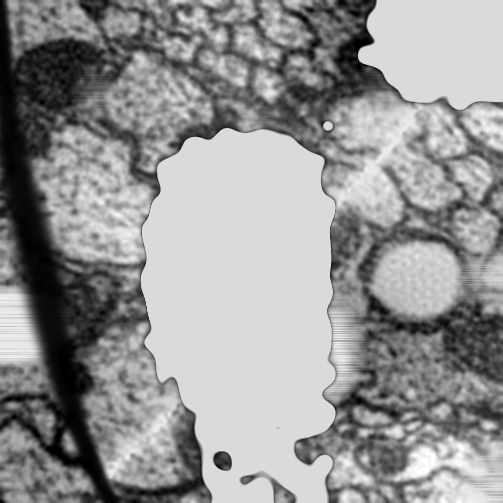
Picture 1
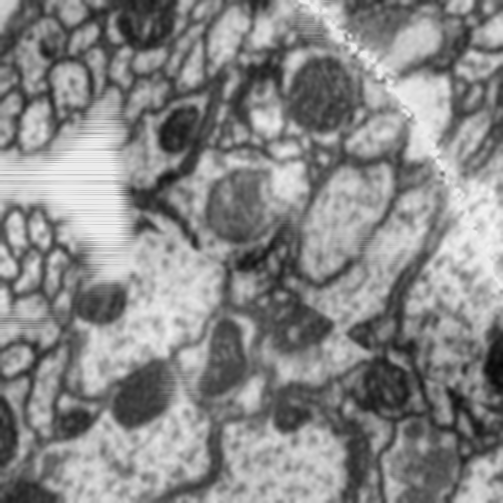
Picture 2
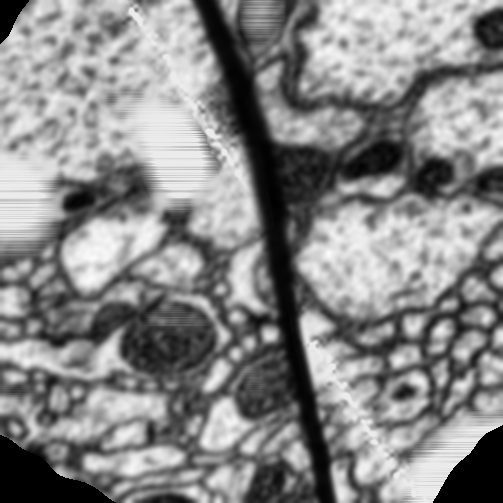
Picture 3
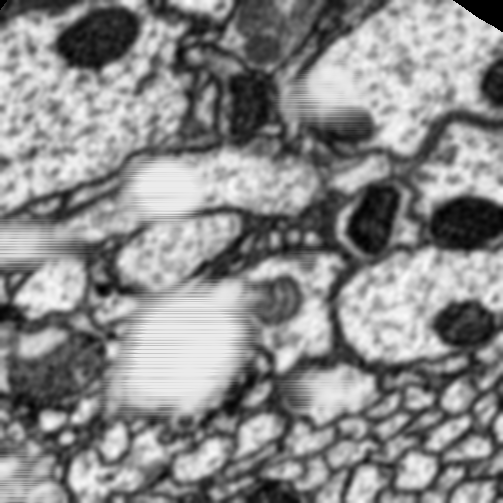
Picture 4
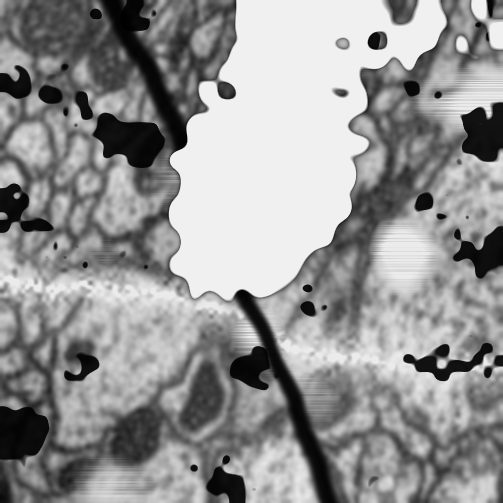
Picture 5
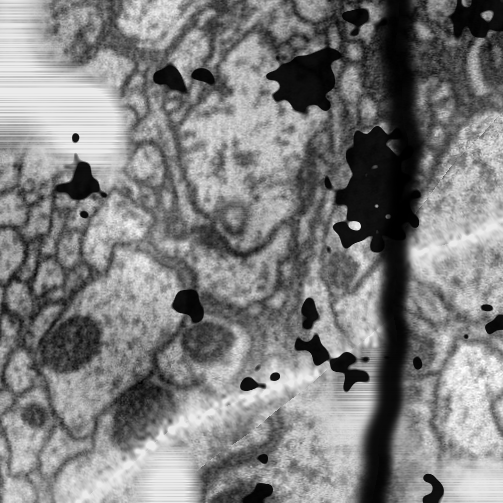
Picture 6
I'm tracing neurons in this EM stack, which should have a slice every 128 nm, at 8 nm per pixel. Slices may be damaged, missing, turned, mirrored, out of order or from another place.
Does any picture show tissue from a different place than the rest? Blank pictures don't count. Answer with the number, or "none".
1

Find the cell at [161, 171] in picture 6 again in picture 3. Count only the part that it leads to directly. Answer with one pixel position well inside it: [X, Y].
[248, 446]

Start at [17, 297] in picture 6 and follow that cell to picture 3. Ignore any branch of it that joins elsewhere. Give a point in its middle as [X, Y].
[399, 355]

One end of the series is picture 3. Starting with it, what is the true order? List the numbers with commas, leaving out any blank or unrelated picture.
3, 5, 2, 4, 6

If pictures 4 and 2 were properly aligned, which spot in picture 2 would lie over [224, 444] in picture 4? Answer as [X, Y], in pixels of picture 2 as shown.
[213, 56]

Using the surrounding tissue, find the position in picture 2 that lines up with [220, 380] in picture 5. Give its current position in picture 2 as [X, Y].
[231, 359]

